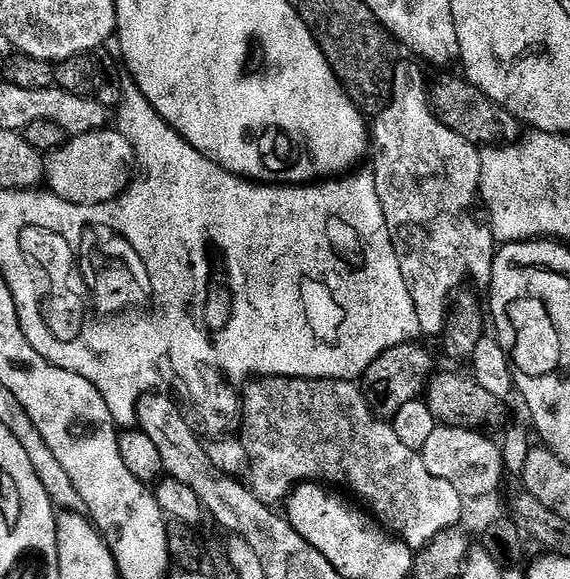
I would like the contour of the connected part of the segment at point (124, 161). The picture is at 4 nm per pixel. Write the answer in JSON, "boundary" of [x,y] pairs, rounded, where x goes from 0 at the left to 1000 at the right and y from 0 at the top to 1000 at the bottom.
{"boundary":[[[186,223],[181,226],[161,226],[151,233],[132,233],[116,245],[109,259],[91,263],[84,269],[79,283],[82,323],[84,328],[102,337],[111,347],[130,351],[132,354],[165,358],[182,351],[200,351],[211,337],[219,335],[226,328],[235,314],[233,288],[237,295],[240,280],[242,271],[233,263],[230,244],[223,244],[223,237],[216,237],[216,230],[209,225]]]}

